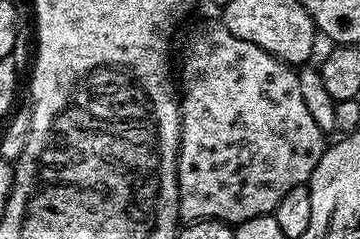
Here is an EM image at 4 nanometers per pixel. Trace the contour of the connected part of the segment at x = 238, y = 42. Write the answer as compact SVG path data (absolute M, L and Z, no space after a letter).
M225 24L210 25L202 29L186 45L186 54L182 57L182 81L180 77L180 108L182 111L182 134L178 149L178 216L183 222L200 219L220 219L237 223L244 219L259 217L265 213L273 214L274 208L292 191L292 187L306 185L314 169L320 163L323 153L328 148L328 141L316 127L316 119L308 112L308 107L300 95L300 79L297 72L279 57L256 47L256 43L248 43L248 39L240 39L226 29Z

